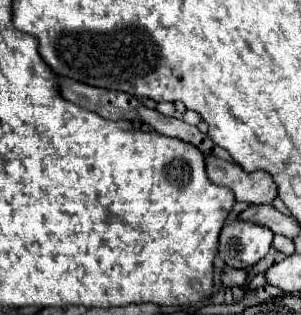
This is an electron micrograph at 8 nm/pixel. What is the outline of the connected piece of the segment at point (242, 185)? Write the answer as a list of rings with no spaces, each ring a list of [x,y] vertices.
[[[207,157],[207,173],[215,185],[229,187],[239,203],[273,205],[277,197],[277,185],[269,173],[245,173],[239,165],[217,157]]]

